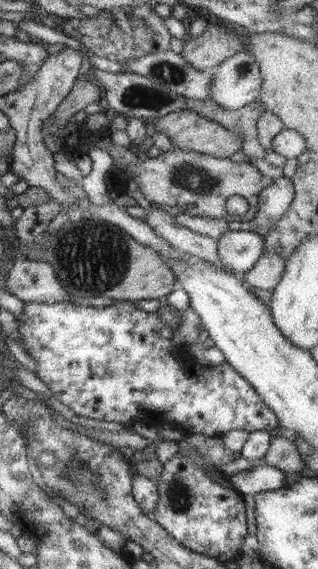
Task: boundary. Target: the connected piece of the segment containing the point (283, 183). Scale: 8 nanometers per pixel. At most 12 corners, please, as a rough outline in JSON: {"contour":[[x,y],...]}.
{"contour":[[280,176],[258,195],[251,219],[264,237],[290,209],[295,185]]}

